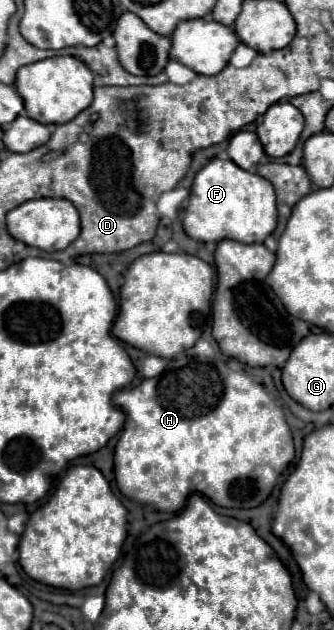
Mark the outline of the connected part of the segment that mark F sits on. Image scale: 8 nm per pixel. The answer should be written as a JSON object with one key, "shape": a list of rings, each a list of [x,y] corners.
{"shape":[[[213,158],[193,178],[189,204],[183,218],[187,236],[201,242],[221,242],[225,238],[241,244],[263,242],[277,224],[273,186],[259,174],[239,168],[231,160]]]}

